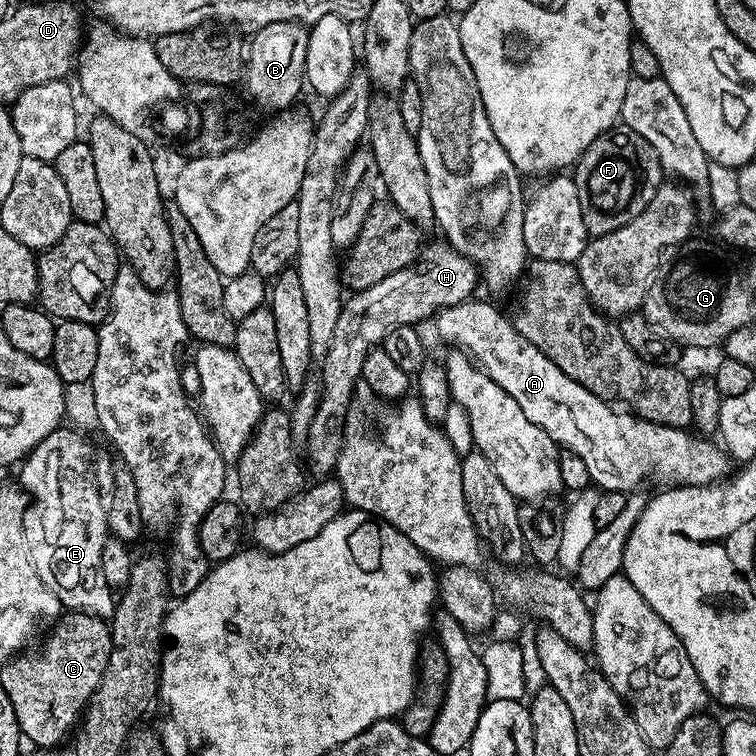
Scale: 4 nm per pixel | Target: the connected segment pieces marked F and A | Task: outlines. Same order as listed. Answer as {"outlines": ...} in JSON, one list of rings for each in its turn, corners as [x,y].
{"outlines":[[[[613,126],[609,132],[594,138],[574,168],[578,202],[582,202],[582,218],[589,237],[605,236],[638,218],[638,214],[650,206],[665,176],[654,146],[650,146],[642,134],[623,126]]],[[[473,298],[464,300],[461,304],[455,304],[449,308],[441,308],[434,317],[436,332],[445,340],[452,344],[459,351],[468,353],[469,357],[522,406],[522,414],[534,422],[561,449],[578,454],[586,462],[586,470],[590,470],[592,484],[597,489],[605,492],[631,493],[641,487],[643,480],[653,480],[656,486],[698,486],[699,484],[711,485],[713,482],[723,481],[730,473],[732,460],[729,453],[718,444],[717,446],[708,441],[711,439],[701,438],[691,431],[683,428],[671,428],[665,424],[655,424],[649,420],[642,420],[639,416],[628,410],[615,412],[613,405],[604,400],[598,394],[586,390],[578,382],[574,382],[534,342],[530,342],[516,329],[515,323],[508,320],[492,304],[487,304],[484,300]]]]}

